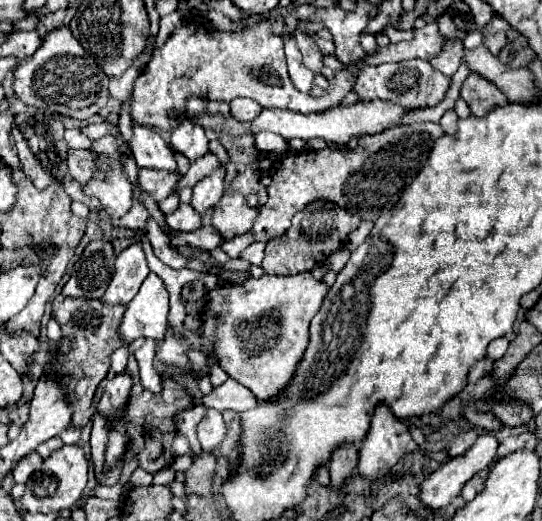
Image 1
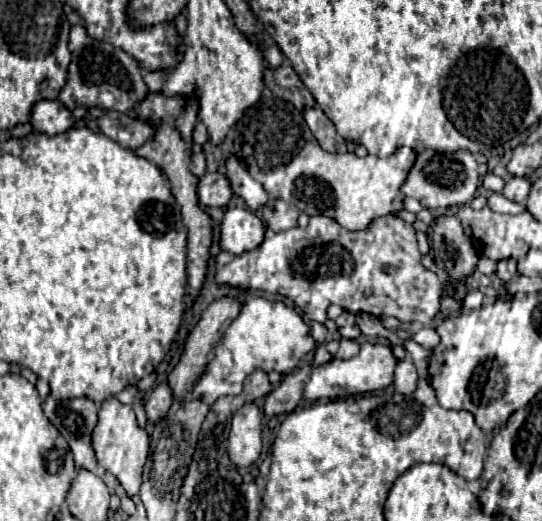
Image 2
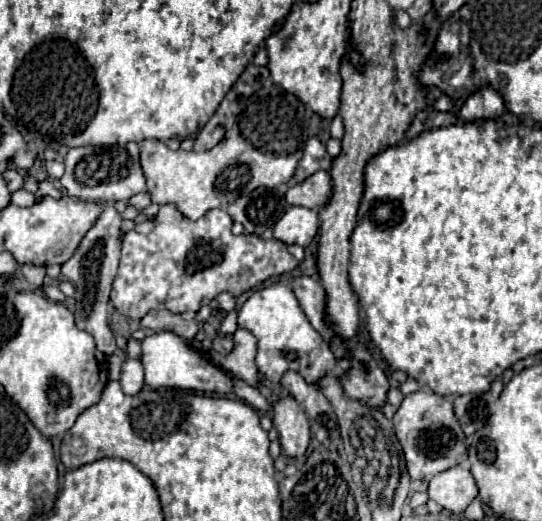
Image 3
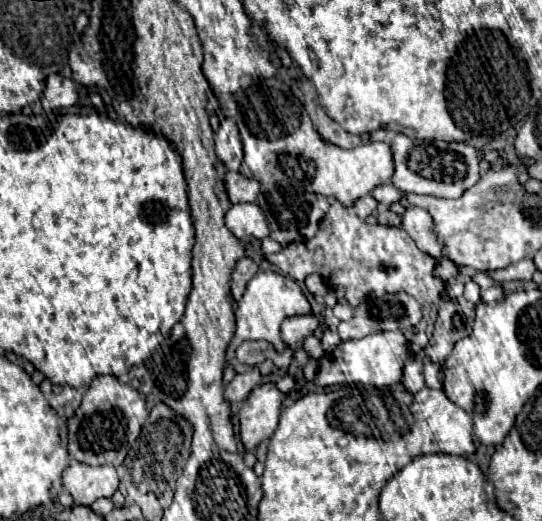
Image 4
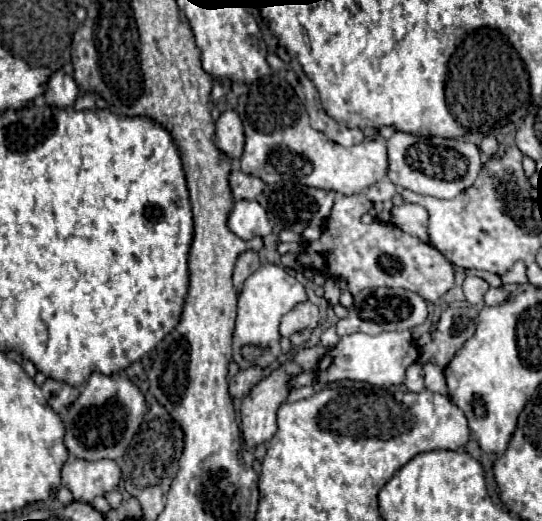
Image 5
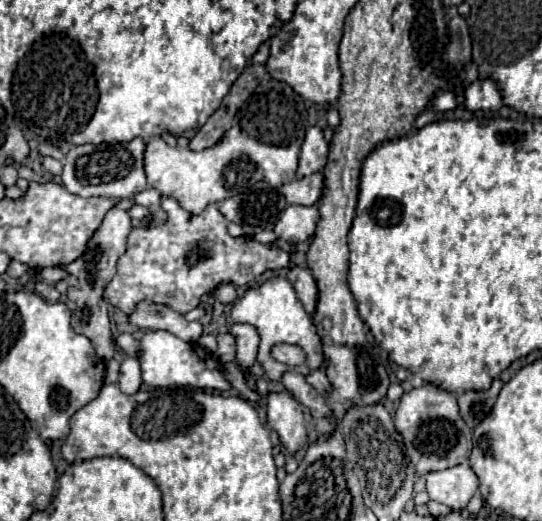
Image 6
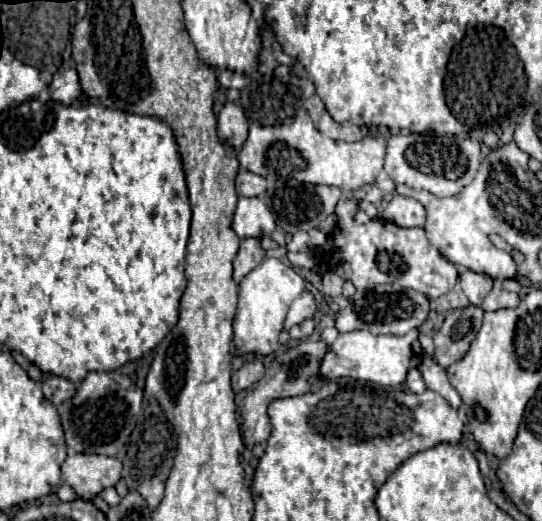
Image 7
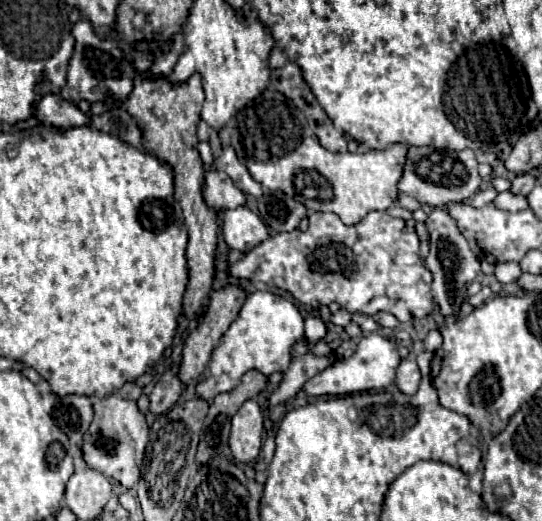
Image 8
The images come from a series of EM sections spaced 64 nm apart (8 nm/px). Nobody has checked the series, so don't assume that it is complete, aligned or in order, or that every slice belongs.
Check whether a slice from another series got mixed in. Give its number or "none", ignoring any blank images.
1

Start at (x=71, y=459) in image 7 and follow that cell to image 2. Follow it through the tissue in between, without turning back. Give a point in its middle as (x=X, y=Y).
(x=88, y=500)

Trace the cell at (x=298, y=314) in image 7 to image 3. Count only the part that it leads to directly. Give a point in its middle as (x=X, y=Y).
(x=240, y=364)

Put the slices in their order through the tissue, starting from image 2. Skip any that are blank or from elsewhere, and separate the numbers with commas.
2, 8, 3, 6, 4, 5, 7

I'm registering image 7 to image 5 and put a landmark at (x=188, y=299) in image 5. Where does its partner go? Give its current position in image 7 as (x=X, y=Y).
(x=188, y=299)

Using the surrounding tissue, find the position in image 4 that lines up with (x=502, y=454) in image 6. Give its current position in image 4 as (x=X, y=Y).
(x=39, y=454)

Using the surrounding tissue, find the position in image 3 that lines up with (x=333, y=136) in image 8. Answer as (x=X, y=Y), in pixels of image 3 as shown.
(x=208, y=136)

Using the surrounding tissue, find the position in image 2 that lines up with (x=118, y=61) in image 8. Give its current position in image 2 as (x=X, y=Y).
(x=118, y=61)

